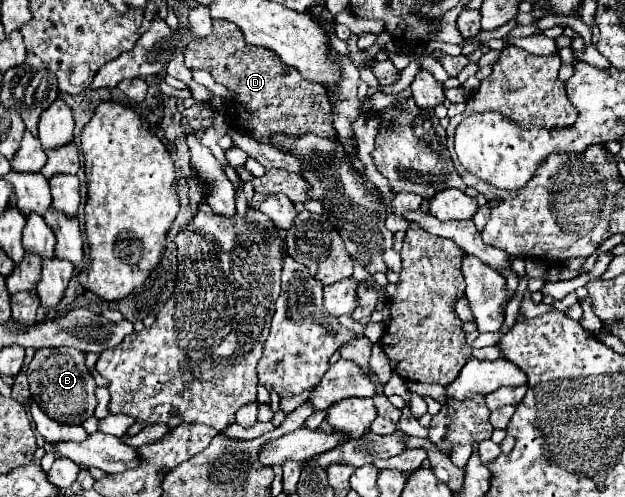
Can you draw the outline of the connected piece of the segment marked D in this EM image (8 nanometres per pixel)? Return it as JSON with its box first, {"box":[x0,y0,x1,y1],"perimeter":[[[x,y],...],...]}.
{"box":[184,20,338,144],"perimeter":[[[214,20],[212,32],[208,36],[190,40],[188,48],[184,50],[184,58],[190,70],[206,70],[218,84],[228,88],[232,94],[232,100],[228,100],[224,110],[228,126],[244,132],[256,142],[270,144],[270,138],[276,134],[316,134],[338,140],[338,134],[332,126],[332,110],[326,88],[302,78],[300,72],[294,72],[294,68],[286,68],[286,64],[282,64],[274,52],[246,44],[242,32],[234,24],[226,20]]]}

